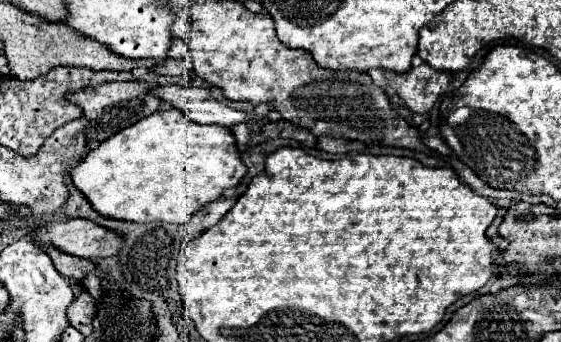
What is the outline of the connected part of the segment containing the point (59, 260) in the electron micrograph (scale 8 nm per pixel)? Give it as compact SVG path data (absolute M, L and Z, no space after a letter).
M49 246L49 250L45 250L49 254L49 258L53 260L55 268L59 270L61 276L65 278L75 278L75 280L83 280L91 270L95 270L95 264L91 264L91 260L85 258L75 258L75 256L67 256L63 252L59 252L57 248Z

